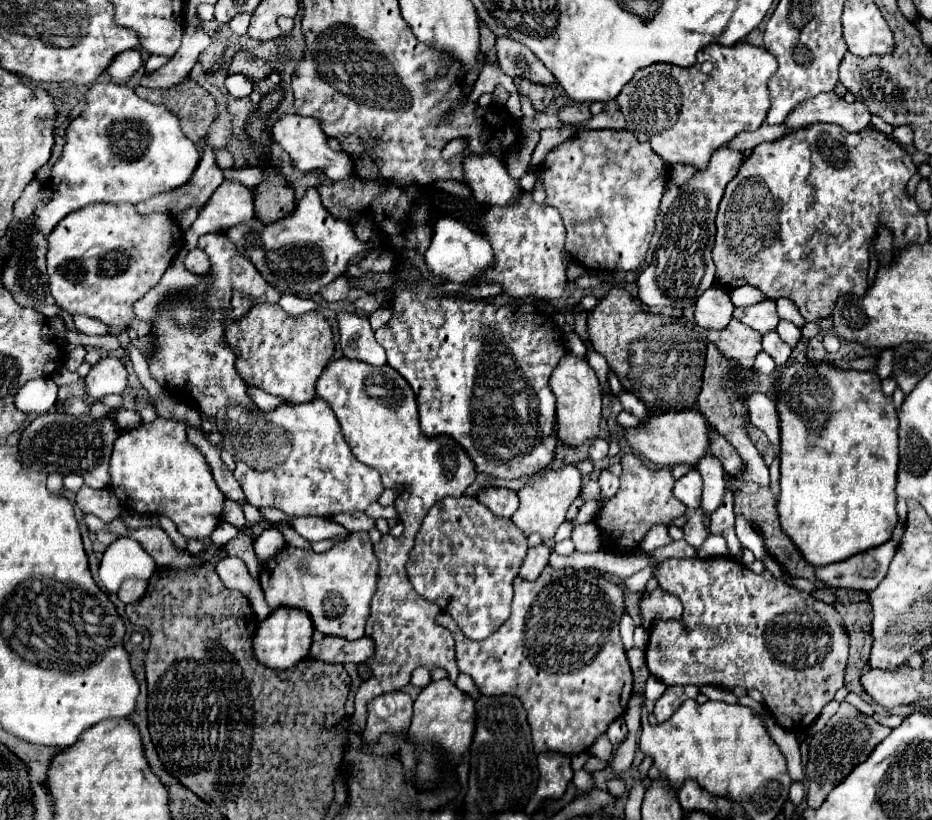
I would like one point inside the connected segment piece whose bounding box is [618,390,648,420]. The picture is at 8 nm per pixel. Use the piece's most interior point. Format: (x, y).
(630, 403)

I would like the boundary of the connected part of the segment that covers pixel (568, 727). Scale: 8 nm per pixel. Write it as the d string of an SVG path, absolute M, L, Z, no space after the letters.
M566 568L566 576L556 570L544 570L536 580L514 580L514 600L510 618L486 640L474 642L456 628L452 616L440 612L436 622L448 628L456 640L456 662L460 672L472 676L484 696L512 694L528 714L534 752L580 754L606 732L608 724L624 714L632 696L632 670L620 640L620 618L624 612L624 594L618 584L606 576L594 576L588 570Z

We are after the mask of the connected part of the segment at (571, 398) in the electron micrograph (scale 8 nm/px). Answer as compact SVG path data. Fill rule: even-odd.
M566 354L550 376L550 390L556 396L556 432L562 444L580 446L598 434L602 388L586 358Z

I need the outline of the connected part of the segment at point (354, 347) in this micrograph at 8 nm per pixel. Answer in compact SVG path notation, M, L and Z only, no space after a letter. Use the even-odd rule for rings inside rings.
M340 312L338 324L340 324L340 346L346 358L360 360L372 366L386 364L384 348L376 342L368 316Z

